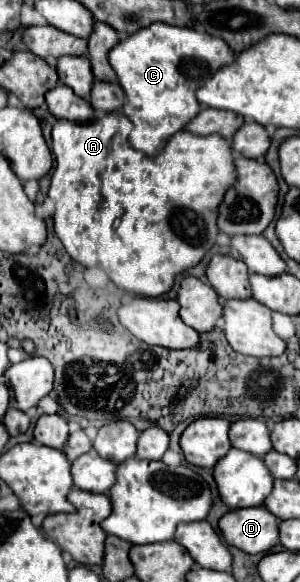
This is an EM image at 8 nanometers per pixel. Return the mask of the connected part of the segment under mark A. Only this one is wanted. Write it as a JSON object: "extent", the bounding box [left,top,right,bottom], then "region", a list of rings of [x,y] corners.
{"extent":[48,112,238,298],"region":[[[110,112],[88,124],[58,120],[52,130],[56,166],[48,196],[56,202],[54,230],[76,262],[86,268],[102,268],[120,290],[156,298],[174,286],[178,274],[194,268],[206,256],[212,248],[212,236],[216,246],[218,208],[238,174],[232,146],[222,136],[196,136],[184,130],[168,140],[162,154],[150,158],[128,142],[132,126],[134,124],[122,112]]]}

